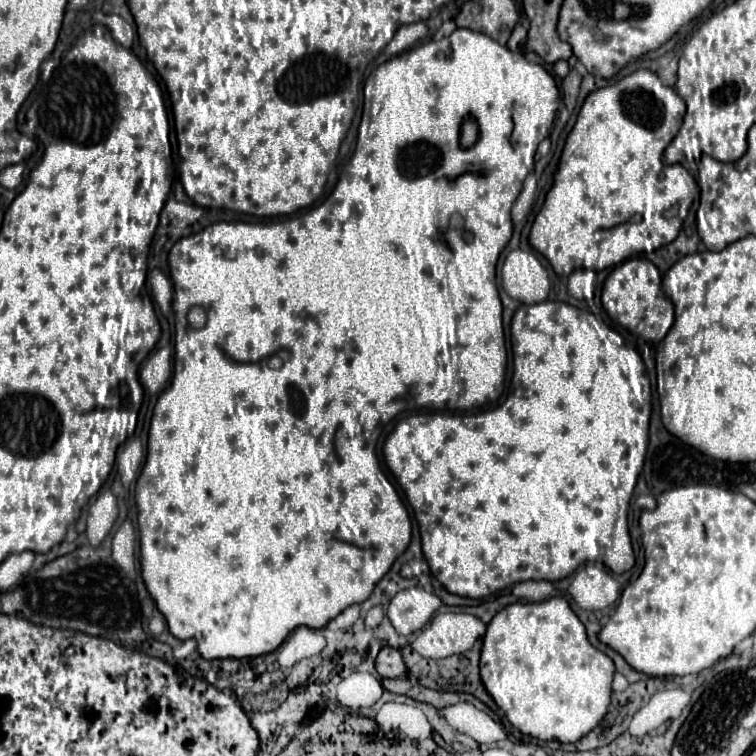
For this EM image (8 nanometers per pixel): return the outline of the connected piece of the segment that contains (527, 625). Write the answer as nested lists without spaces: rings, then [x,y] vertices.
[[[551,597],[539,603],[507,605],[491,619],[483,637],[479,671],[487,693],[515,729],[541,741],[557,739],[559,743],[575,743],[595,729],[605,717],[611,699],[611,679],[615,665],[605,653],[587,641],[585,627],[571,611],[567,599]]]

